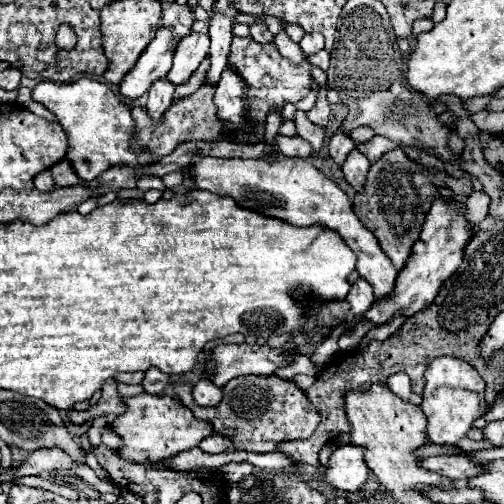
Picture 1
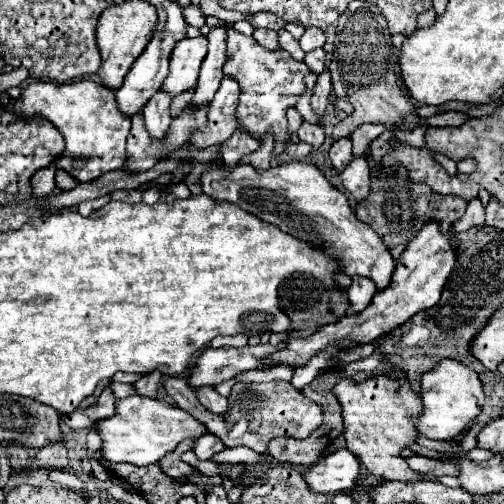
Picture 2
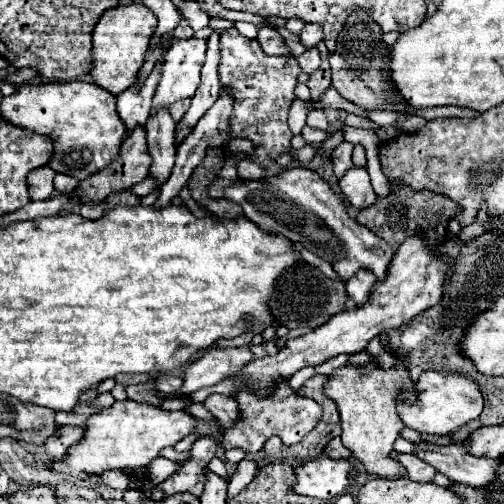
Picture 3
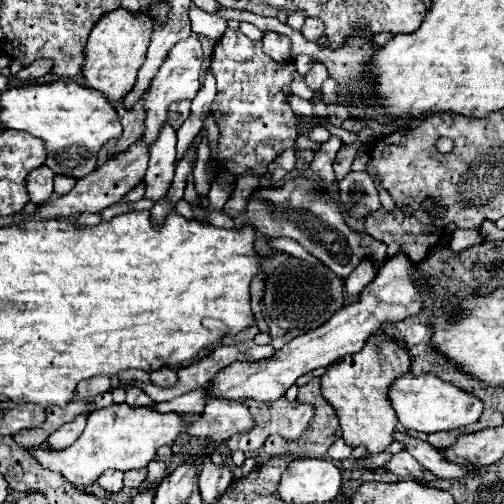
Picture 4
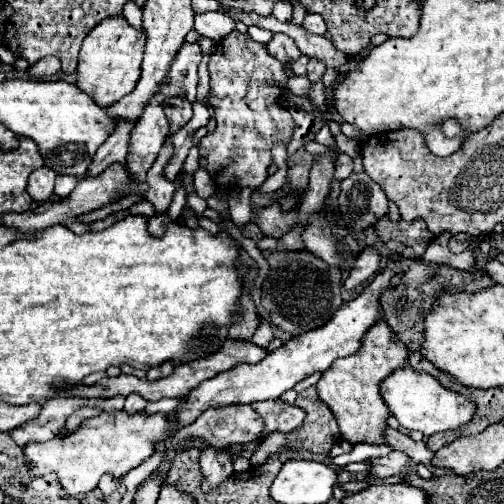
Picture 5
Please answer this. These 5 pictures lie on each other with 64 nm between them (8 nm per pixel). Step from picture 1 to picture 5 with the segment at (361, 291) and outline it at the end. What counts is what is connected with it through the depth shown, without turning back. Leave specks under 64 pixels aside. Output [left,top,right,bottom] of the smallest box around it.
[344,248,380,290]

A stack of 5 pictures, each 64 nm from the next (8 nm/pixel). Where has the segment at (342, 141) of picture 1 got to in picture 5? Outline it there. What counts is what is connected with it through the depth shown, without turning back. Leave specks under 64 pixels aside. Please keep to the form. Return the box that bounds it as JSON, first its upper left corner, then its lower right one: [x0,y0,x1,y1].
[334,152,352,182]

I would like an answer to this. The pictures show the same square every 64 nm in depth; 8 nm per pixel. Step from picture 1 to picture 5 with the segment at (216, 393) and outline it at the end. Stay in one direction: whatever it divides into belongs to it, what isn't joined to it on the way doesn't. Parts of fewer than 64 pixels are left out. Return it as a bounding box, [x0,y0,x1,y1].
[172,404,262,448]

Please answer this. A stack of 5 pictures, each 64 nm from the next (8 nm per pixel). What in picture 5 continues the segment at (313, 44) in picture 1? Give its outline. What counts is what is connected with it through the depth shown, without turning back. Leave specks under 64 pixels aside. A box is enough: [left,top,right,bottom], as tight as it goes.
[304,14,326,34]

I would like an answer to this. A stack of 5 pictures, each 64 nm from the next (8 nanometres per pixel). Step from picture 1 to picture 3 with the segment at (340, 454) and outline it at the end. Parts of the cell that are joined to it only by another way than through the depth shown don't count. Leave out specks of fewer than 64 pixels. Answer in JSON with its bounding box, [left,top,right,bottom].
[296,456,354,500]

